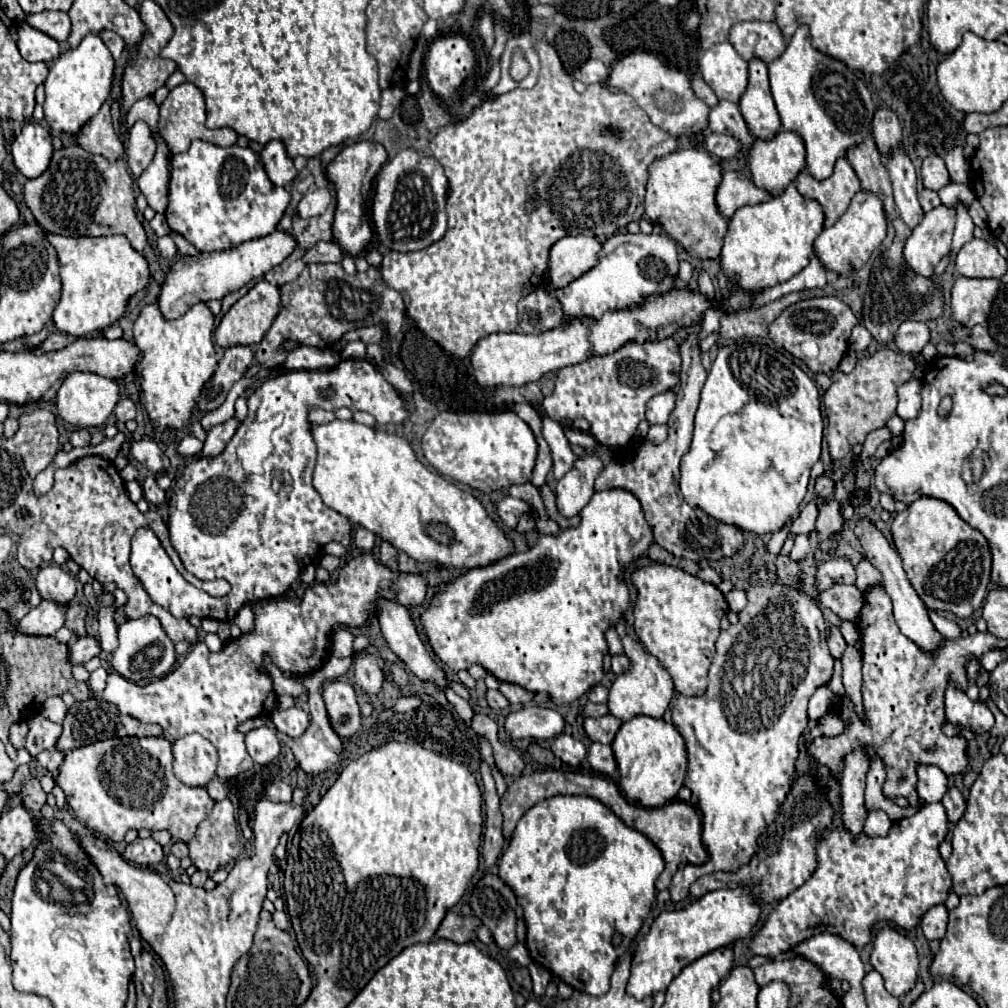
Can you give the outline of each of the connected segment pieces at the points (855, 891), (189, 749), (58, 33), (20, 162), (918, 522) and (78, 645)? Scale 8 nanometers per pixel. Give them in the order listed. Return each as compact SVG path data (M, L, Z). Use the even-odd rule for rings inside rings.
M928 803L916 815L896 821L888 837L866 837L862 833L856 841L852 841L850 831L832 831L828 837L818 841L818 869L802 887L784 897L768 915L768 921L750 941L752 953L776 957L818 933L834 933L850 941L854 947L862 947L870 941L870 929L876 921L892 921L898 927L910 931L932 905L944 903L952 889L952 877L938 853L938 845L944 841L946 833L948 819L942 803Z
M190 733L174 741L174 773L190 787L206 787L216 777L216 747L202 735Z
M42 11L36 15L28 15L26 21L36 27L38 31L44 31L46 35L52 35L52 39L56 39L58 43L68 41L70 35L70 17L62 11Z
M26 123L22 133L12 143L12 159L16 169L26 177L40 177L50 163L54 147L50 143L50 133L38 123Z
M920 497L894 517L890 531L908 581L928 609L966 619L982 607L990 583L988 543L984 535L962 521L948 503Z
M80 637L74 645L68 647L68 661L72 665L86 665L100 651L102 649L94 637Z

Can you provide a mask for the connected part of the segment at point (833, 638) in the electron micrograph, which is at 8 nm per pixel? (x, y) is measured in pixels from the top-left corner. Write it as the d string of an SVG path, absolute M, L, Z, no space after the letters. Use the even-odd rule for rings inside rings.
M832 629L830 631L830 637L828 637L828 647L830 647L830 653L834 655L834 659L840 659L844 649L846 649L846 641L842 637L842 633L838 629Z

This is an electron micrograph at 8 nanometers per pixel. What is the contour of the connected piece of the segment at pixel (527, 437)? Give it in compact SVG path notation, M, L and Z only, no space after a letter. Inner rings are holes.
M444 410L424 433L422 449L428 463L440 473L486 493L506 489L514 483L528 483L538 445L530 427L514 411L463 413Z

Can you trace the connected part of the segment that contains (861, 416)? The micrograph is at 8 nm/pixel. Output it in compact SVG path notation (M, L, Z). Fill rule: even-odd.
M878 349L870 357L858 359L852 373L844 375L836 371L832 375L832 385L824 393L824 407L828 415L828 447L834 461L840 461L852 453L852 447L858 443L864 443L866 435L874 429L884 427L884 423L896 415L896 389L904 381L912 377L912 371L916 369L914 359L910 355L890 351L890 349ZM832 439L840 447L832 447Z

